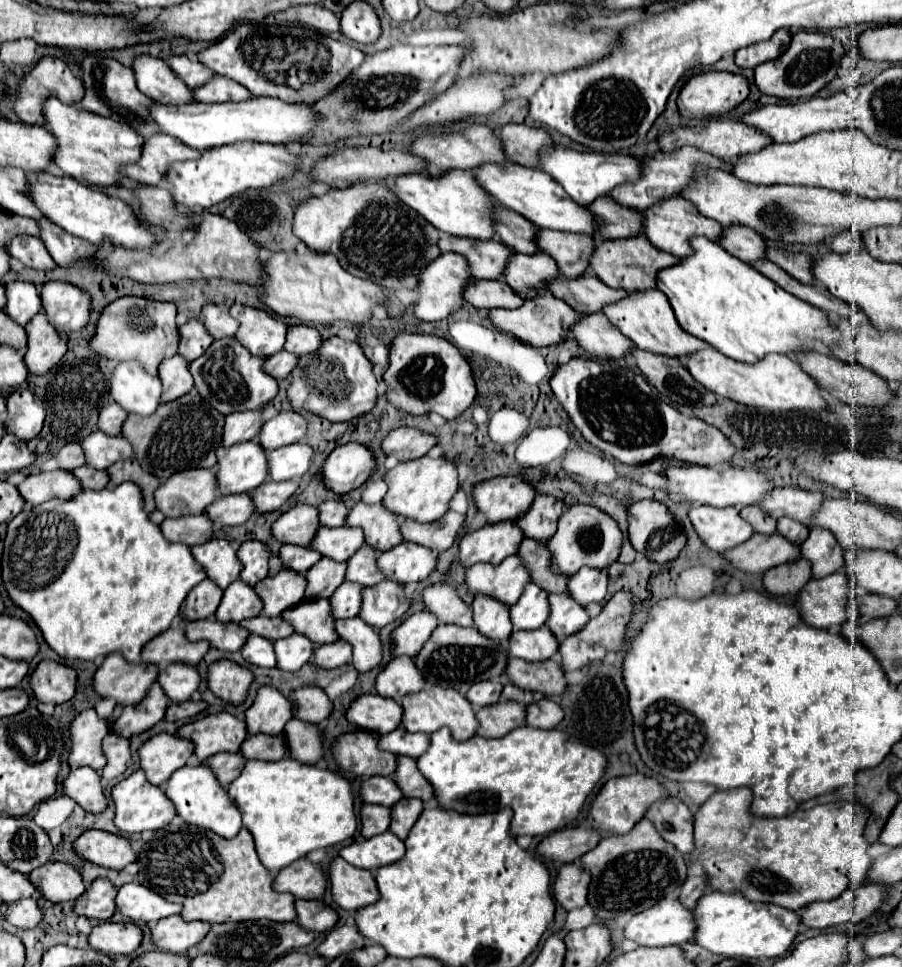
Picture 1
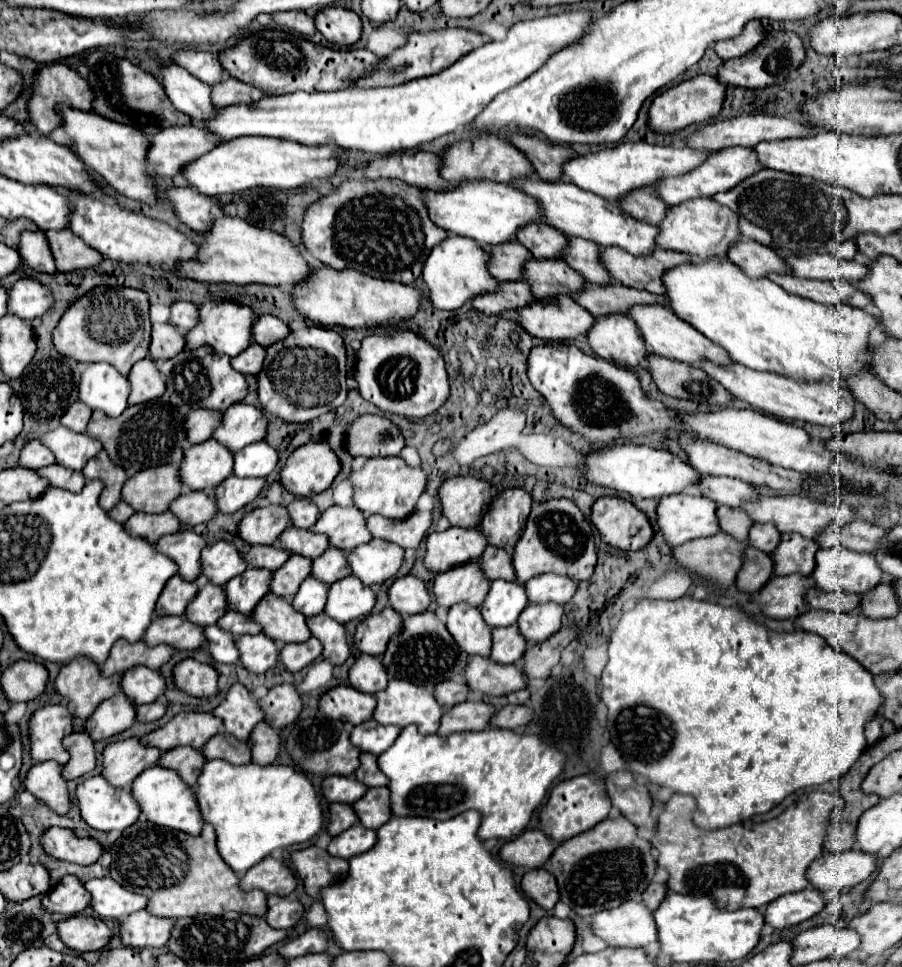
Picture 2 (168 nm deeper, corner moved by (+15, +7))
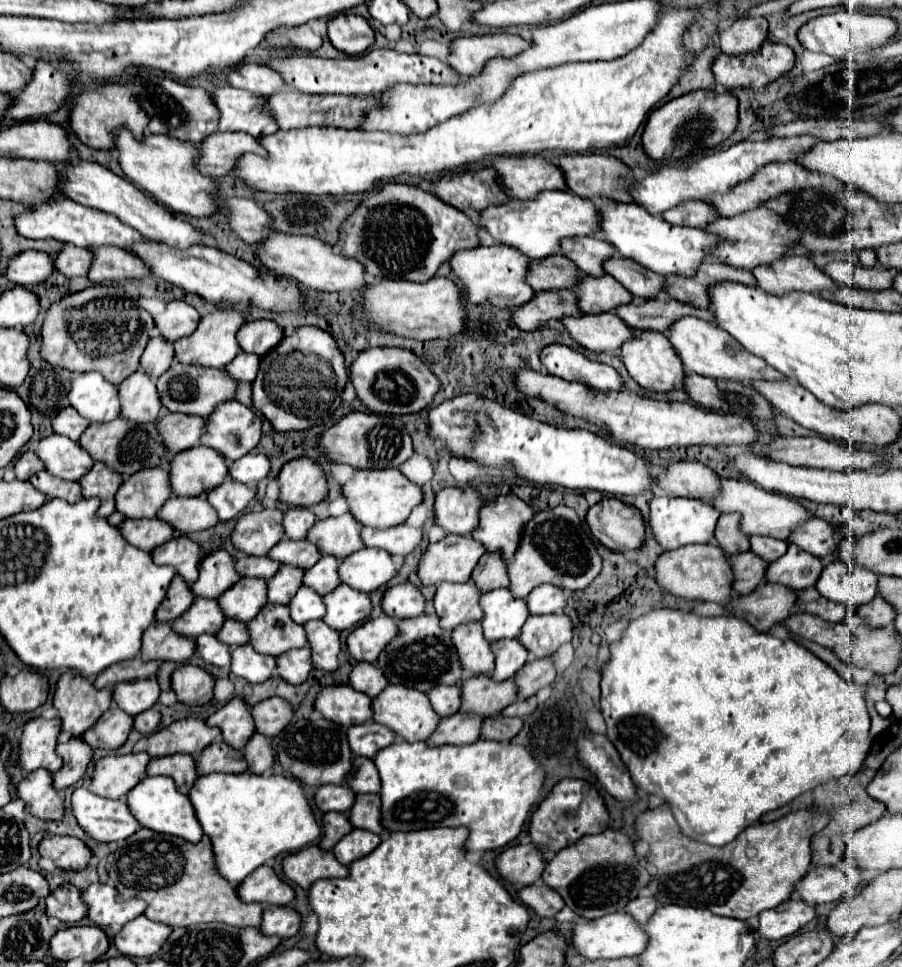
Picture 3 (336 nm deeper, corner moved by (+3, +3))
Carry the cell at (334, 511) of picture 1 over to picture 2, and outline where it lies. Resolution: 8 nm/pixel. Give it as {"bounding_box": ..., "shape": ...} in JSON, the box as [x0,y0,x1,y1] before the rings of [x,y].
{"bounding_box":[286,498,320,528],"shape":[[[294,498],[286,508],[290,512],[292,526],[296,528],[312,528],[320,518],[318,506],[308,498]]]}

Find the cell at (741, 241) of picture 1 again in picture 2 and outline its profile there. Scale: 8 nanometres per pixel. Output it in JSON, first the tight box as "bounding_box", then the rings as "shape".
{"bounding_box":[728,238,788,278],"shape":[[[746,238],[736,240],[728,248],[728,260],[734,262],[738,268],[742,268],[742,272],[748,274],[750,278],[762,278],[770,272],[778,272],[778,274],[788,272],[788,266],[784,264],[782,258],[774,254],[774,250]]]}

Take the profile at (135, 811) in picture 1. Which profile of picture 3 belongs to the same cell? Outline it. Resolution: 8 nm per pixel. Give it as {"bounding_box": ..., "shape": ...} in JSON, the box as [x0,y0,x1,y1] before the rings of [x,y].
{"bounding_box":[72,788,140,844],"shape":[[[76,788],[72,794],[72,812],[80,828],[96,842],[110,844],[132,836],[140,824],[128,812],[124,800],[108,800],[88,792],[88,788]]]}

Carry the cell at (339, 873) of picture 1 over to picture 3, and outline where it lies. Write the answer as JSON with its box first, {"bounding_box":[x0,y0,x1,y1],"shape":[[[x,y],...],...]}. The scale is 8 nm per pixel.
{"bounding_box":[282,846,348,890],"shape":[[[308,846],[296,854],[288,854],[282,862],[282,870],[288,880],[296,882],[304,890],[320,878],[348,876],[348,868],[342,866],[330,850],[322,850],[320,846]]]}

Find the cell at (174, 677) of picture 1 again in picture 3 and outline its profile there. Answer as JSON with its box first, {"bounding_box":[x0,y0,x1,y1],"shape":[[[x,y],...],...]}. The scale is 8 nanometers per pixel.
{"bounding_box":[112,680,160,716],"shape":[[[130,680],[120,682],[112,688],[114,704],[130,716],[144,712],[156,704],[160,696],[160,688],[156,680]]]}

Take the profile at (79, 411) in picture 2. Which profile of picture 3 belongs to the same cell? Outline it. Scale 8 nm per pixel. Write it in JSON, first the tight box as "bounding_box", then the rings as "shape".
{"bounding_box":[52,408,88,440],"shape":[[[64,408],[58,412],[58,416],[52,420],[52,428],[56,434],[62,434],[62,436],[68,436],[70,440],[78,440],[80,434],[88,428],[88,420],[84,420],[82,416],[78,416],[78,412],[74,408]]]}

